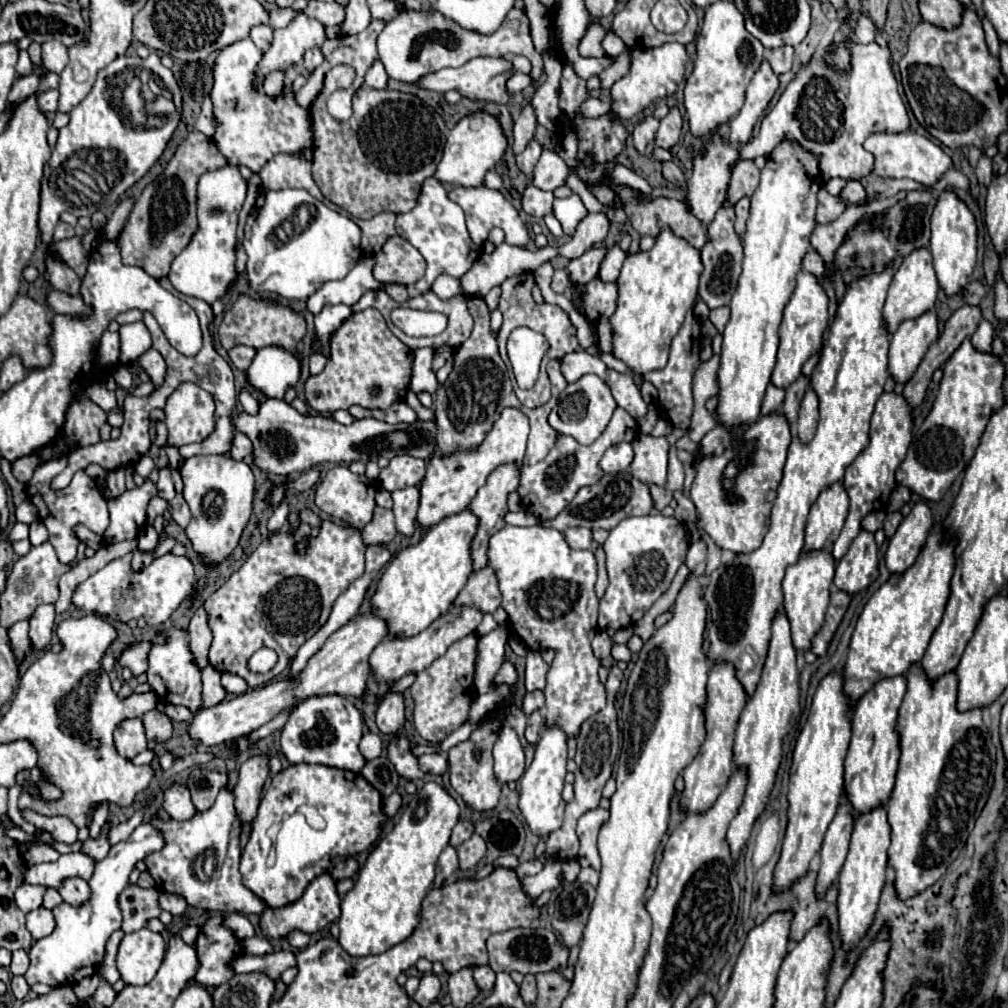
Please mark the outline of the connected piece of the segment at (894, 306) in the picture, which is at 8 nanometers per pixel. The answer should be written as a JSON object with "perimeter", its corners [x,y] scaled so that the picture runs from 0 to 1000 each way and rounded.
{"perimeter":[[[919,246],[905,250],[901,256],[897,256],[893,266],[889,268],[885,280],[883,280],[881,296],[875,306],[875,317],[877,317],[881,331],[887,331],[897,317],[905,317],[905,315],[911,315],[917,310],[921,310],[929,300],[931,288],[933,286],[931,286],[931,278],[927,272],[927,264],[925,264],[925,254]]]}

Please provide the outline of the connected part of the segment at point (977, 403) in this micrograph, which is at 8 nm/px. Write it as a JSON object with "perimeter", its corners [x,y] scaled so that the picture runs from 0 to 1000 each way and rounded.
{"perimeter":[[[958,335],[938,357],[937,375],[933,379],[927,403],[901,444],[899,456],[889,468],[889,478],[901,482],[917,496],[935,496],[948,472],[964,456],[982,413],[994,405],[996,361],[986,351],[970,349]]]}

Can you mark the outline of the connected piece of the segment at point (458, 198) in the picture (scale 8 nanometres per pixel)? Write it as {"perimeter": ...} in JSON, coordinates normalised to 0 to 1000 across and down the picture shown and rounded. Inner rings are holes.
{"perimeter":[[[474,185],[474,187],[448,187],[444,190],[444,196],[448,200],[452,200],[460,212],[462,212],[462,224],[464,224],[464,230],[466,230],[466,236],[472,244],[478,244],[484,236],[484,226],[490,226],[490,224],[496,224],[500,230],[502,230],[502,240],[504,242],[514,242],[514,244],[522,244],[526,234],[524,234],[524,228],[520,224],[520,220],[516,218],[512,206],[494,190],[494,188],[486,188],[482,185]]]}

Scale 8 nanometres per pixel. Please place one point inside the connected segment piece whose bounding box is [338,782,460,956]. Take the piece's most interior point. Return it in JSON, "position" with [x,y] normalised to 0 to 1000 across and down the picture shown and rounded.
{"position":[378,903]}

